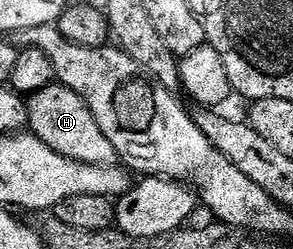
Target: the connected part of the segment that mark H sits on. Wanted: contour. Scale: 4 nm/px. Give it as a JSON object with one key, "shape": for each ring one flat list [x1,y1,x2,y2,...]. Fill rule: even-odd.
{"shape":[[53,84,42,88,42,92,27,95,28,125,27,129,35,138,42,140,58,156,66,156,82,164,110,166,117,161,118,155,114,144,102,136,102,128,98,128,98,120,94,120,94,112,86,104,86,100,78,92,70,88]]}

